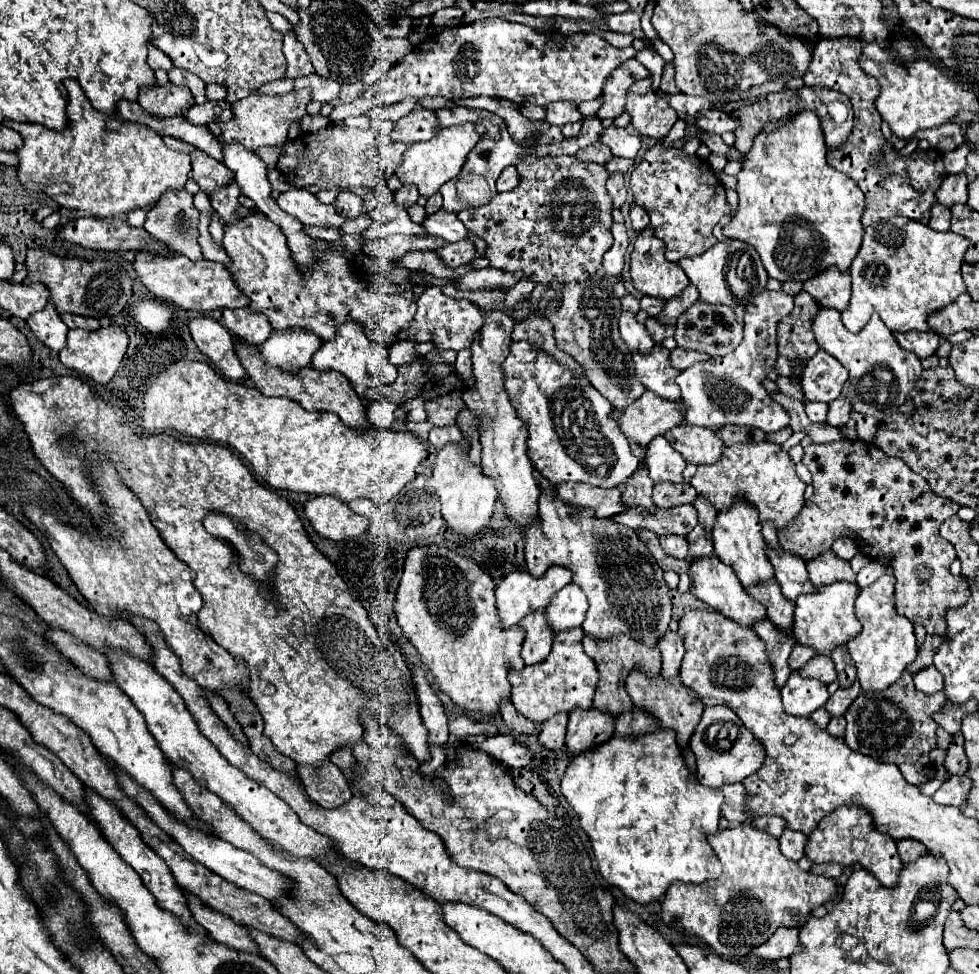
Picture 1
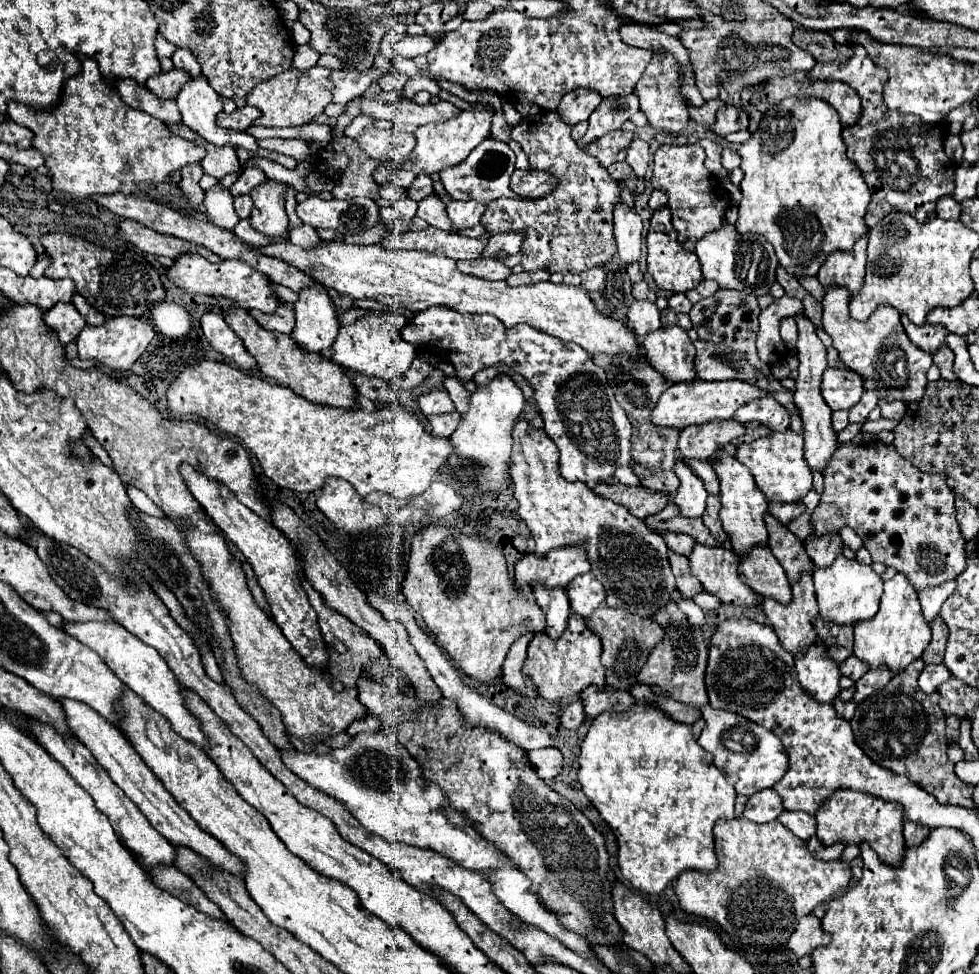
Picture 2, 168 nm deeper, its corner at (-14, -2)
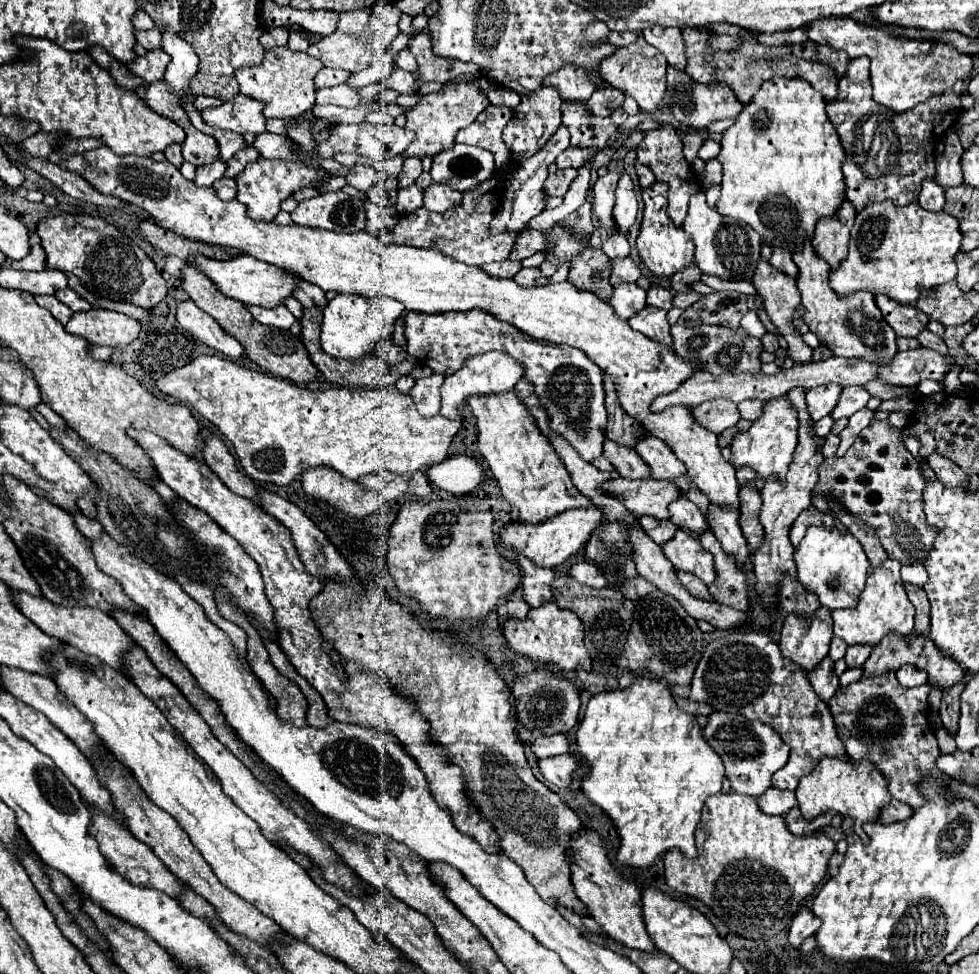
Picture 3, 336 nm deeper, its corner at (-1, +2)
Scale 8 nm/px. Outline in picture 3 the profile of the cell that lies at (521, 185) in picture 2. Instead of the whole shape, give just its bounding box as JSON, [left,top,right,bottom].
[545,168,577,198]

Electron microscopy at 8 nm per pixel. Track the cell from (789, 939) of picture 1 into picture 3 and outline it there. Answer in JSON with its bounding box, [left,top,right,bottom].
[789,908,821,948]

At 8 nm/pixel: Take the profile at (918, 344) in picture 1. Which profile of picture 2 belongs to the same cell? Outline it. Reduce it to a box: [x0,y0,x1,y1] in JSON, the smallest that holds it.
[902,316,948,354]

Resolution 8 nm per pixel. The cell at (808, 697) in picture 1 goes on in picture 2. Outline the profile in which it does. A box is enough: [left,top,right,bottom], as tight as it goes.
[794,642,840,704]

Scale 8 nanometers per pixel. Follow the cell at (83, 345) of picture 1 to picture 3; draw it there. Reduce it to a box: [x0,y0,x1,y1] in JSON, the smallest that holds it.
[65,308,141,348]

